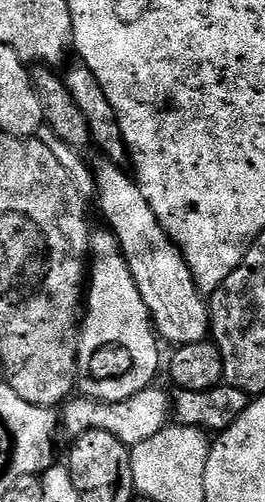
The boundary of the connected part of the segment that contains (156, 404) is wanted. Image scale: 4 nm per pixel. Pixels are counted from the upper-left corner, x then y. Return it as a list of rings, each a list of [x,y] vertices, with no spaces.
[[[152,387],[137,391],[128,401],[109,403],[95,401],[82,395],[68,400],[61,409],[61,429],[68,433],[71,439],[80,437],[85,431],[109,431],[109,435],[117,435],[121,443],[133,447],[137,443],[145,443],[145,439],[153,439],[157,431],[167,428],[173,417],[173,401],[163,389]]]

